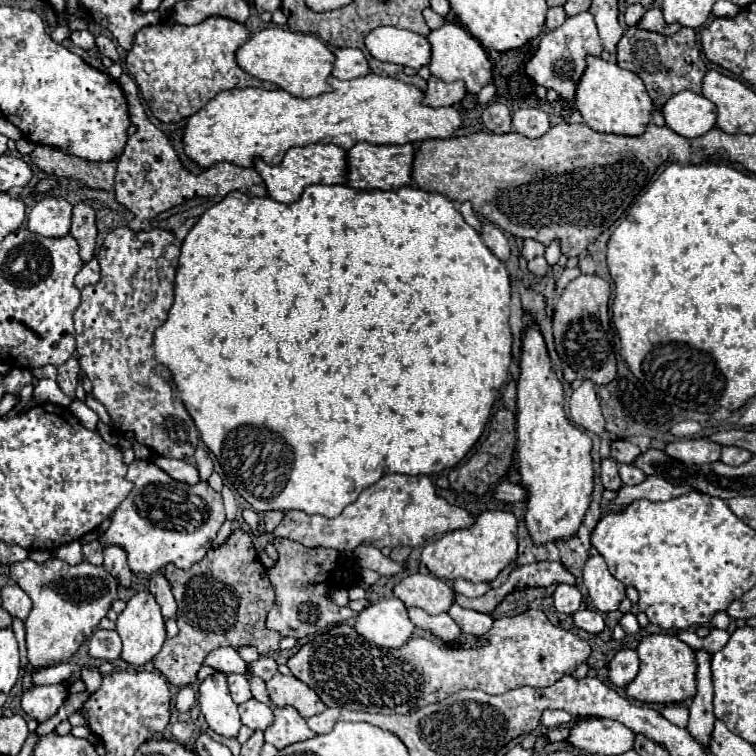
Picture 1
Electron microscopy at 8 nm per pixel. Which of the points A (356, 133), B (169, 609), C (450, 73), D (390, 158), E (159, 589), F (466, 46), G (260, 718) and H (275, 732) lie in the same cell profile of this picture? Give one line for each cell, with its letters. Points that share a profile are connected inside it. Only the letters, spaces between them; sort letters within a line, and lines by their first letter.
A
B E
C F
D
G
H

